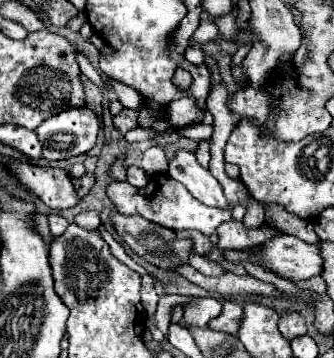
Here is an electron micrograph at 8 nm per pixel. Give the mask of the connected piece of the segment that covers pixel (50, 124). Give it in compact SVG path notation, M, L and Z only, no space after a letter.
M88 106L60 112L36 128L42 156L48 162L86 154L94 146L98 132L98 116Z

